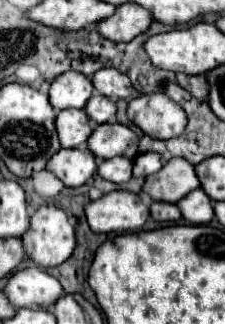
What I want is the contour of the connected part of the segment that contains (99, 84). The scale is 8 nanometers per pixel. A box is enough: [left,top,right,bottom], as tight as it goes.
[93,69,133,99]

